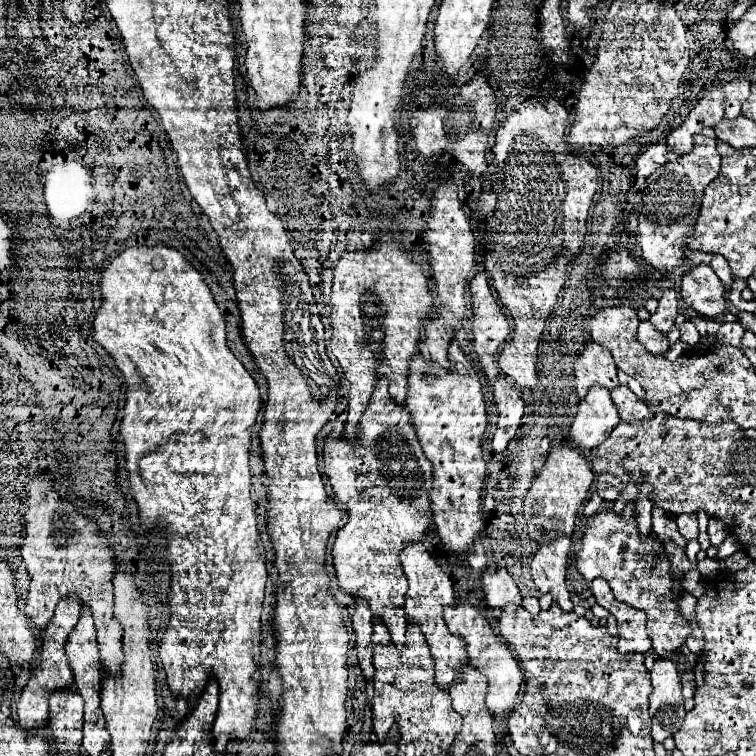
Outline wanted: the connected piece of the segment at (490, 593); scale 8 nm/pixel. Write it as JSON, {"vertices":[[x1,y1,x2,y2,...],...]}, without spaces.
{"vertices":[[497,568,495,572,483,572,481,574,483,582,483,594,485,600,491,608,503,608,505,604,521,604,521,594,519,588,515,586,513,578,505,568]]}

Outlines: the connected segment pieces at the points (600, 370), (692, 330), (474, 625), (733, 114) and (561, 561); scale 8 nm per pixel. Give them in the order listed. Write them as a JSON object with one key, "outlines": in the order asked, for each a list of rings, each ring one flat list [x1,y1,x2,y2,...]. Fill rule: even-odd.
{"outlines":[[[587,342,587,346,575,354,575,392,579,394,579,400,583,400,593,384,603,384,609,390,619,386,617,366,609,348]],[[685,320,685,322,681,324,681,338,679,338,679,340,685,342,685,344,689,344,689,346,695,346,695,344,699,342,699,332,697,332,697,328,693,326,693,322]],[[457,602,455,606,447,606,443,612,443,620,455,636,461,636,467,642,465,650,467,650,467,658,469,658,471,666,475,666,481,674,487,676,487,680,489,680,489,692,487,692,489,712,495,716,501,716,507,710,511,710,515,706,515,702,519,700,519,686,521,686,523,678,521,678,517,658,513,656,509,646,505,642,501,642,499,636,493,634,489,620,481,614,479,608,475,608,469,602]],[[734,79,723,86,726,100,724,112,727,118,737,118,741,114,741,102,750,95,752,83,749,80]],[[561,536,549,544,539,546,531,560,531,578,537,590,549,592,563,612,573,610,573,602,565,586,567,558,569,558,569,538]]]}

